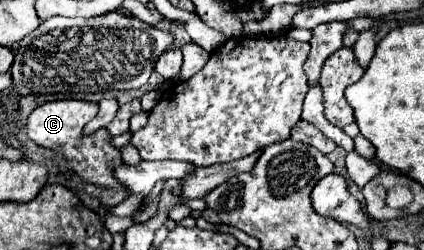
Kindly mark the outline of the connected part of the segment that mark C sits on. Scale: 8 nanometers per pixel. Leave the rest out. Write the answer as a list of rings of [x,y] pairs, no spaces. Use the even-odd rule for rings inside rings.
[[[58,100],[58,102],[46,102],[42,106],[38,106],[30,118],[28,118],[28,136],[42,148],[54,150],[58,154],[62,154],[68,162],[68,166],[74,170],[74,174],[78,178],[82,178],[84,182],[96,184],[96,186],[106,186],[110,190],[126,190],[126,186],[122,186],[116,176],[114,176],[114,168],[122,166],[122,156],[120,156],[120,148],[112,146],[110,140],[110,132],[106,128],[94,132],[94,134],[82,134],[82,122],[90,122],[94,116],[98,114],[98,104],[94,102],[82,102],[82,100]]]

